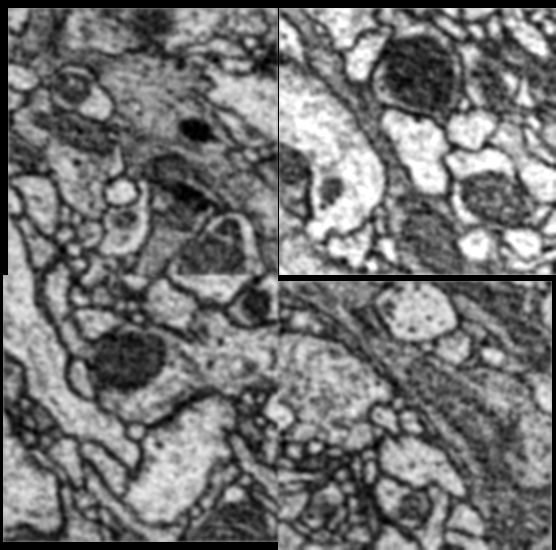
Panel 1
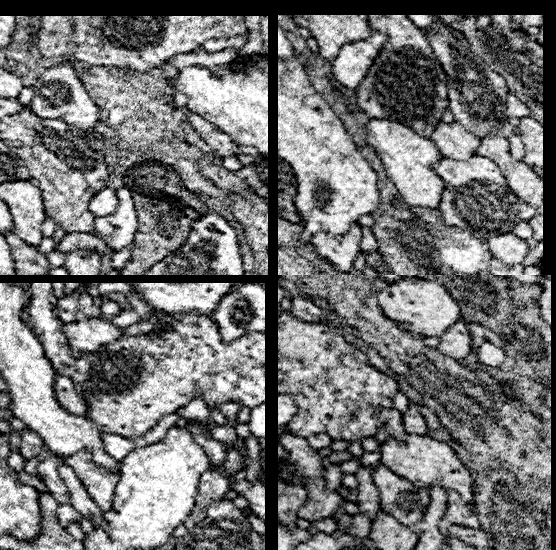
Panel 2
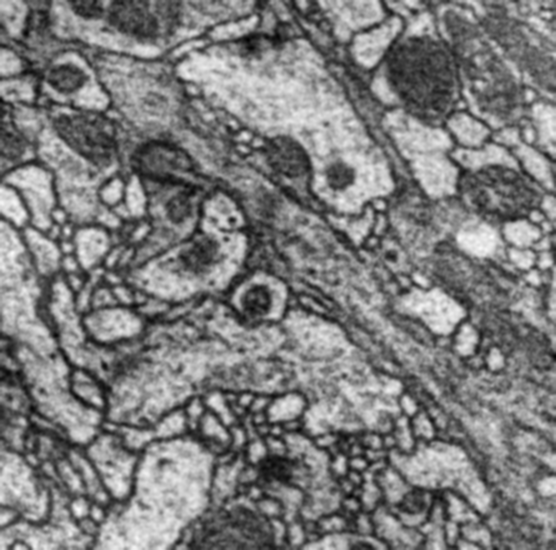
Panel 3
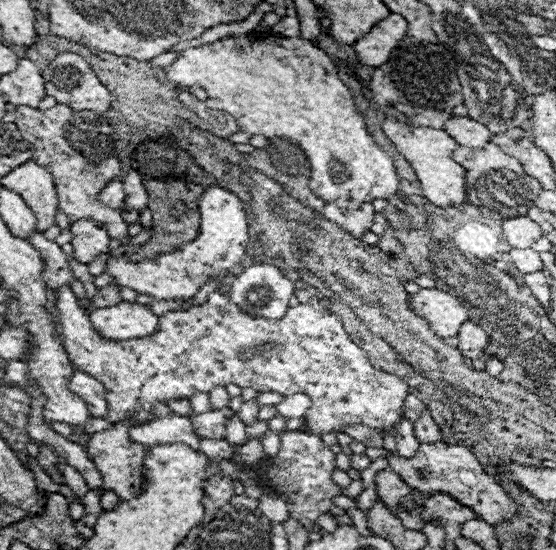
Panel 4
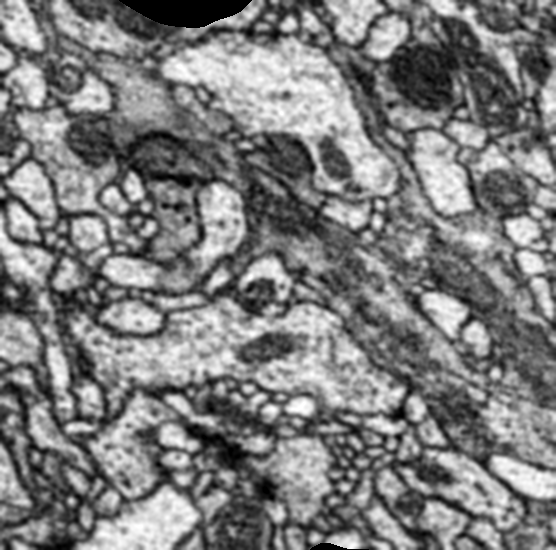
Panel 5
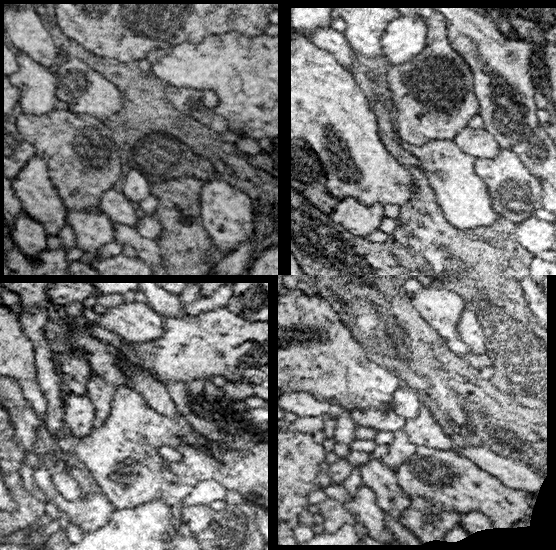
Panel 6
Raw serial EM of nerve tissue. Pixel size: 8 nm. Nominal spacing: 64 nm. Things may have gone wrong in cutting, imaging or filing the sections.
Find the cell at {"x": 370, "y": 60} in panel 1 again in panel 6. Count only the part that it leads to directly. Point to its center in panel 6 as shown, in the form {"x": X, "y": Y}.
{"x": 405, "y": 37}

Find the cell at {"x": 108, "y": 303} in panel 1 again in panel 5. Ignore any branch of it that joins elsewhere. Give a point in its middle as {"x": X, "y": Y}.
{"x": 113, "y": 294}

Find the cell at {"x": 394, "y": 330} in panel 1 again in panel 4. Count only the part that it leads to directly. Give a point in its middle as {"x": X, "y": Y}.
{"x": 445, "y": 314}

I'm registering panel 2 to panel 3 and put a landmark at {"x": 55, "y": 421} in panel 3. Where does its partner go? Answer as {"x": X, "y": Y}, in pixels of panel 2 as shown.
{"x": 41, "y": 428}

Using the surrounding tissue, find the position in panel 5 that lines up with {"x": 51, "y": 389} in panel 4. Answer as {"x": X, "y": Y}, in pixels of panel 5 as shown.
{"x": 51, "y": 389}

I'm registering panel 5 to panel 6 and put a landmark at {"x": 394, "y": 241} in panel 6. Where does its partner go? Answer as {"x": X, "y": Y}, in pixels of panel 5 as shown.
{"x": 382, "y": 234}

